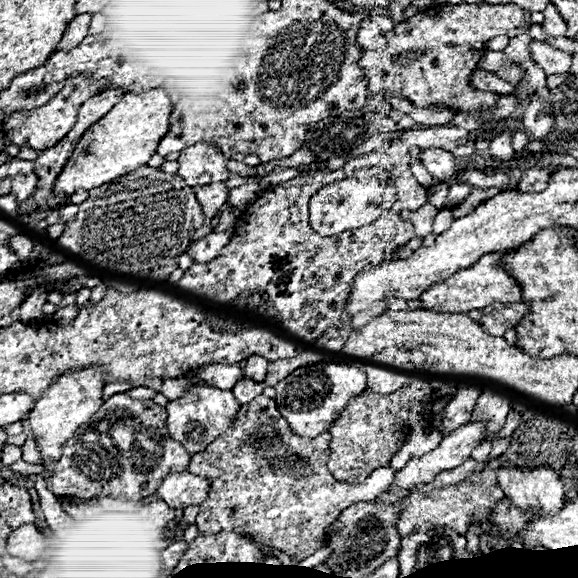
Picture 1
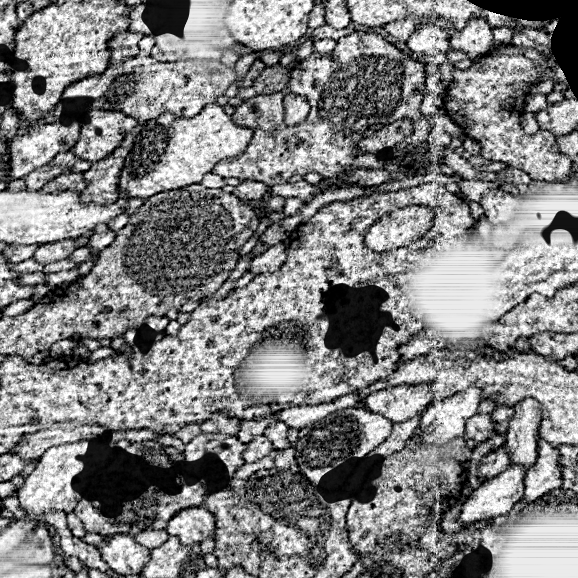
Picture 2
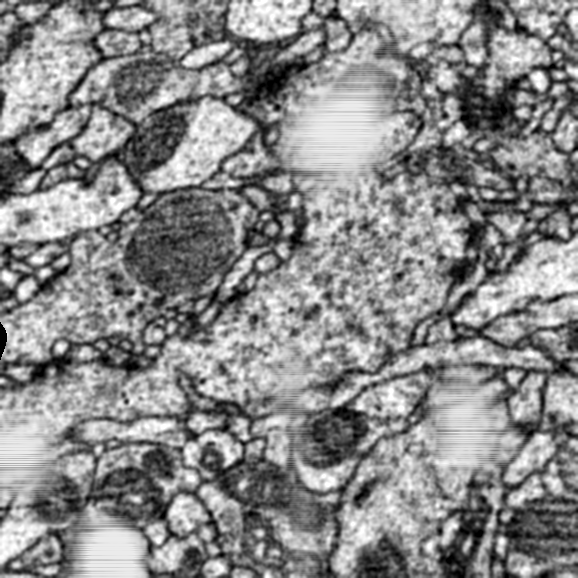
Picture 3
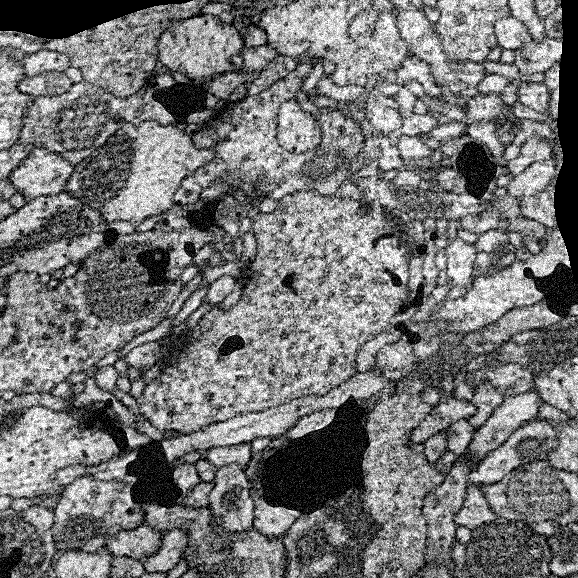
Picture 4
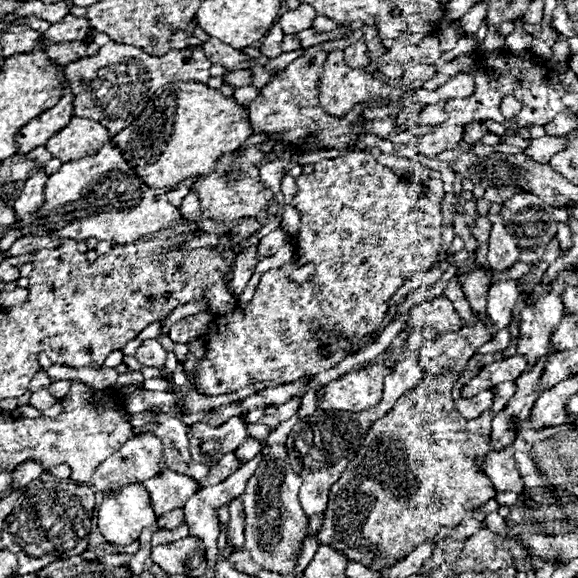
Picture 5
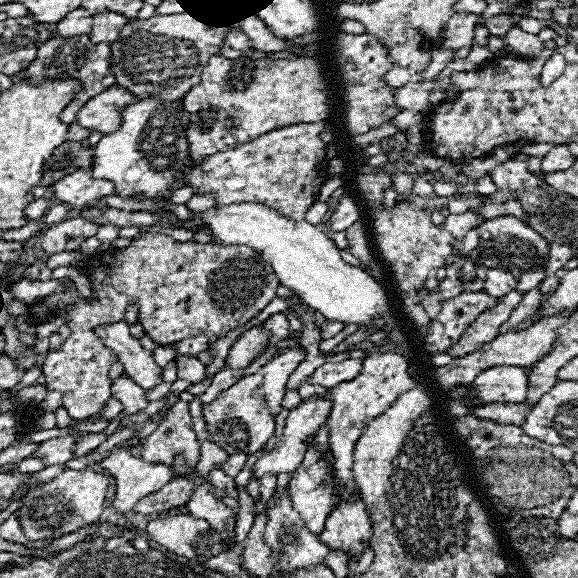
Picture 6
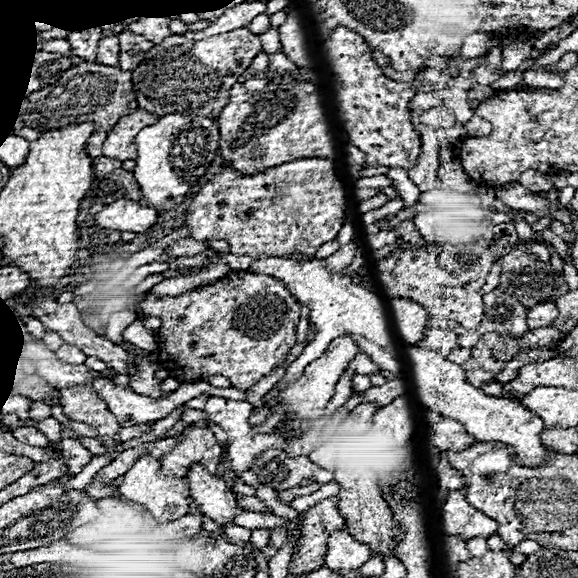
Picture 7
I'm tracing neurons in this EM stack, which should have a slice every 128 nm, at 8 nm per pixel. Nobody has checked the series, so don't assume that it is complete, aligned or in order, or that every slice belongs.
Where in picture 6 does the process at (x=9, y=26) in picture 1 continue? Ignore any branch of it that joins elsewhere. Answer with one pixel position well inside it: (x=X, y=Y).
(x=21, y=136)

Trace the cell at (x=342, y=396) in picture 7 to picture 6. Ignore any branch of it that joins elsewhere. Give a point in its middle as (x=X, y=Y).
(x=331, y=327)

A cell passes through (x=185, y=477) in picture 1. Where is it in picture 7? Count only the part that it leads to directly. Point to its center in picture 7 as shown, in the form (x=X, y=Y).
(x=201, y=447)

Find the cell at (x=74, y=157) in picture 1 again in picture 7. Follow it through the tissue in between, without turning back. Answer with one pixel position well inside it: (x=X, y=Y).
(x=283, y=122)

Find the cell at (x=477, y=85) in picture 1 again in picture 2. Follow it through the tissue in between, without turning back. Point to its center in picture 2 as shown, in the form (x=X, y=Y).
(x=563, y=118)

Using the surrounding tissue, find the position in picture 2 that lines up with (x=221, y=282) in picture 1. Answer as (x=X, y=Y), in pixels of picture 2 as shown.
(x=270, y=295)

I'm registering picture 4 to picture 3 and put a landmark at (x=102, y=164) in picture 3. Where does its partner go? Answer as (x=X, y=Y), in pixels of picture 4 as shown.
(x=43, y=207)

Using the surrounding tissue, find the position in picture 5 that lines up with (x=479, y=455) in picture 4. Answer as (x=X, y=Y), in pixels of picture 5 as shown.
(x=520, y=417)

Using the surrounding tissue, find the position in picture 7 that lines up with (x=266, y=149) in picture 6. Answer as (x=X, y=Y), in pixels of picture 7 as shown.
(x=285, y=184)

